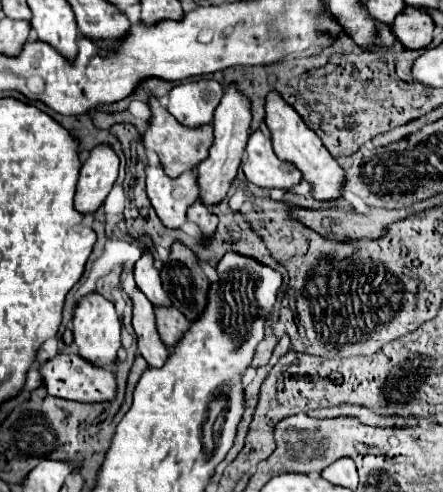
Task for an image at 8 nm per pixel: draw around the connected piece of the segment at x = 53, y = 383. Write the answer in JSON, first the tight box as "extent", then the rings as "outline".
{"extent":[40,353,116,403],"outline":[[[58,353],[54,359],[44,363],[40,367],[40,373],[44,377],[48,395],[68,399],[68,401],[80,401],[80,403],[104,403],[112,401],[116,397],[116,377],[110,369],[94,367],[90,363],[84,363],[80,355],[64,355]]]}

